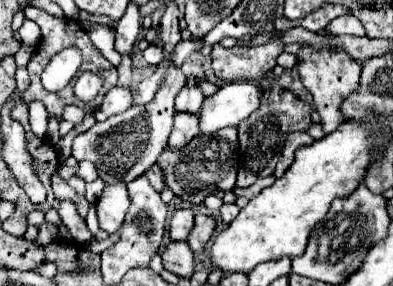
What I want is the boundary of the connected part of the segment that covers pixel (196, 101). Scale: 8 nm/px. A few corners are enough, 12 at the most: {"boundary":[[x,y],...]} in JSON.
{"boundary":[[191,76],[175,98],[175,112],[199,112],[203,98]]}

